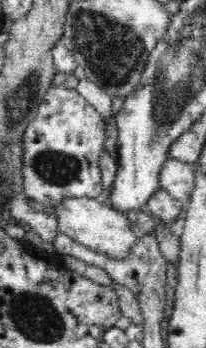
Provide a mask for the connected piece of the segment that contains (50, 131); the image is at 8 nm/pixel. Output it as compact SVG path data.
M51 85L37 116L23 134L23 175L27 197L41 205L59 207L69 199L97 199L103 190L101 154L107 142L106 118L77 91Z

